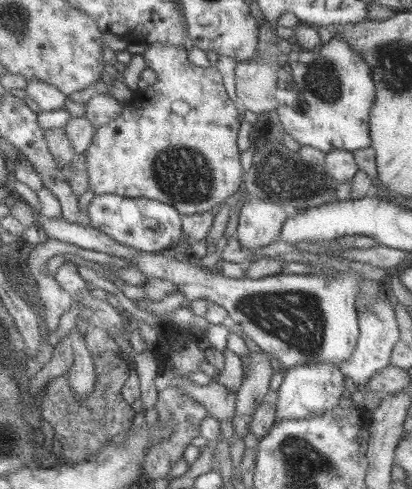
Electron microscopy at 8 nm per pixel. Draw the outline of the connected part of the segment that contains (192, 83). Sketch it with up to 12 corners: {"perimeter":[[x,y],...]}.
{"perimeter":[[187,47],[96,131],[95,196],[211,211],[244,184],[238,102]]}

